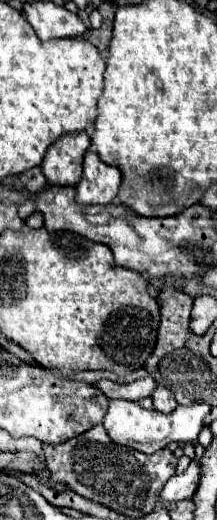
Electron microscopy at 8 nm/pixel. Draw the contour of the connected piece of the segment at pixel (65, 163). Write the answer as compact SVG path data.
M66 133L52 143L42 161L42 171L52 185L76 185L82 175L82 157L90 147L90 137L80 133Z

